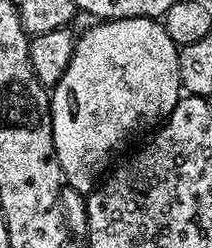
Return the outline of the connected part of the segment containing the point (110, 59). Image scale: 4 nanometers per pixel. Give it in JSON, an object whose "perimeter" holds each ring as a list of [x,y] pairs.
{"perimeter":[[[151,16],[142,18],[122,18],[121,20],[106,20],[93,23],[93,28],[88,28],[84,33],[79,33],[74,54],[70,58],[70,66],[62,74],[62,78],[56,83],[55,88],[51,89],[50,99],[52,102],[52,129],[54,130],[54,150],[60,163],[62,180],[67,187],[81,194],[88,194],[97,187],[98,179],[96,175],[103,170],[104,164],[112,160],[112,152],[119,148],[124,148],[128,144],[128,139],[132,135],[140,136],[143,132],[151,133],[153,129],[164,123],[168,115],[174,110],[174,106],[179,102],[182,95],[182,85],[180,82],[180,53],[178,45],[166,34],[163,23],[159,19]]]}

